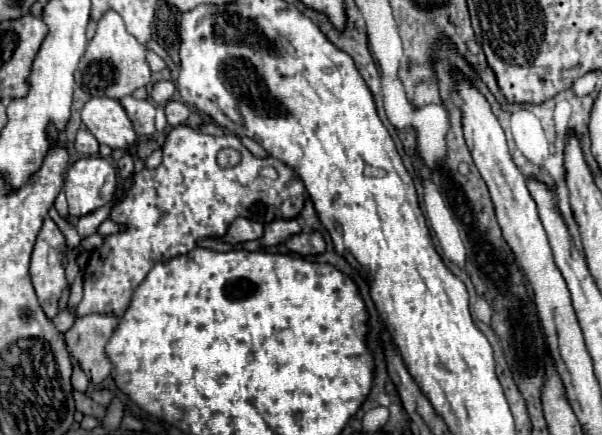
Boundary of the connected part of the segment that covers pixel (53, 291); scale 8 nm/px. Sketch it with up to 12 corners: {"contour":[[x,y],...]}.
{"contour":[[46,217],[30,277],[48,319],[66,289],[66,239]]}

